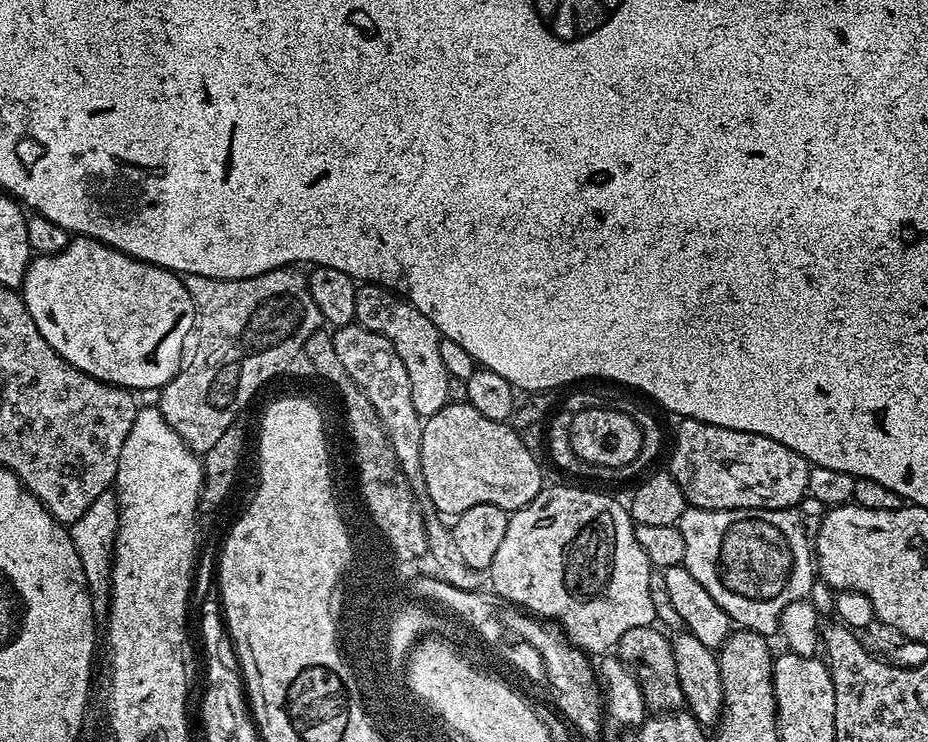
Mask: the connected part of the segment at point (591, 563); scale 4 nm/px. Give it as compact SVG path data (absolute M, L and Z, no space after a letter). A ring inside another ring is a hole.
M556 484L553 488L541 488L529 504L509 515L506 538L502 538L498 551L494 553L490 575L493 590L502 599L521 604L524 607L521 609L545 621L557 620L564 627L563 635L579 651L604 654L619 645L626 630L634 630L634 626L646 626L656 620L653 603L650 602L652 570L646 550L638 546L632 514L623 503L619 504L604 492Z

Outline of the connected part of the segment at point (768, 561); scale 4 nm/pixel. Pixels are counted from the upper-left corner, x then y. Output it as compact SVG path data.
M691 506L685 508L678 525L682 534L682 542L686 544L683 565L690 570L690 574L694 574L694 578L698 578L698 582L702 582L706 594L710 594L710 598L714 598L714 602L718 602L718 606L722 606L722 610L726 610L728 619L733 625L756 632L765 638L772 638L772 635L775 637L780 627L780 615L786 606L799 600L808 600L812 596L810 594L812 592L812 576L814 580L814 548L810 543L809 533L808 536L804 533L804 524L800 521L798 513L799 511L791 508L739 508L738 510L706 510Z

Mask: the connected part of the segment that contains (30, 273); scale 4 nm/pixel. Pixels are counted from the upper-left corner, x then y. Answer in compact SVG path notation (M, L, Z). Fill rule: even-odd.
M76 236L69 239L68 245L61 252L33 258L28 263L28 269L24 275L22 295L26 302L26 310L30 310L30 318L34 318L34 326L38 326L42 338L46 338L46 342L50 342L50 346L54 346L57 354L66 358L66 362L70 362L70 366L74 366L102 382L113 384L119 388L135 390L137 393L144 392L147 388L159 390L175 378L176 373L182 367L182 361L185 359L184 343L187 342L188 335L190 337L193 335L196 322L196 307L186 290L183 279L177 273L169 272L167 268L159 268L141 260L135 260L132 256L122 254L102 242L92 240L89 236Z

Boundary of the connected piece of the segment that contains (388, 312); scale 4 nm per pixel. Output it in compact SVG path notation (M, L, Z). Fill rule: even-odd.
M367 282L361 283L357 287L354 310L356 311L355 323L361 324L366 330L374 330L374 334L382 334L382 338L386 338L394 346L394 350L398 350L398 358L402 358L403 364L406 365L406 375L410 378L414 410L418 410L421 418L438 414L438 410L442 410L449 404L447 392L449 375L446 366L442 362L442 354L438 354L438 346L442 337L434 326L434 322L430 322L430 318L426 318L426 314L422 314L422 310L418 310L414 305L408 303L407 299L401 298L395 291L379 284L369 284Z

